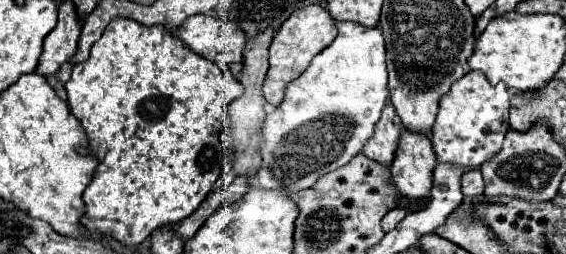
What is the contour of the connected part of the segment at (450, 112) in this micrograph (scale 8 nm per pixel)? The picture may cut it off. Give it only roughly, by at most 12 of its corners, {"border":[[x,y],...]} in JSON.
{"border":[[481,72],[439,102],[439,164],[479,170],[509,130],[505,84]]}

